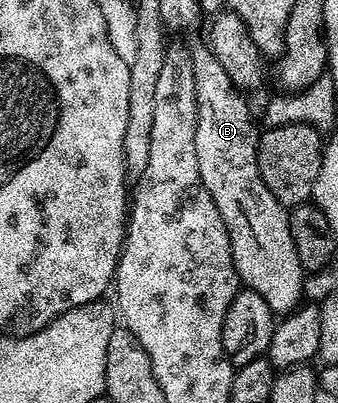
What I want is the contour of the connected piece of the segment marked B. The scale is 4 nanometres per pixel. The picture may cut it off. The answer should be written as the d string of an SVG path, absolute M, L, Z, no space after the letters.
M202 48L202 50L198 51L195 49L192 57L194 59L194 79L196 80L196 108L198 109L198 119L196 120L196 164L200 168L200 180L208 192L208 196L212 196L212 200L216 204L216 212L220 212L220 220L224 220L224 228L228 232L228 240L232 248L232 260L238 273L239 283L245 289L255 290L260 296L264 296L264 304L268 304L268 308L274 311L275 315L281 316L288 314L291 310L298 309L300 303L303 301L302 277L304 277L304 271L300 264L300 256L296 256L296 244L292 240L290 215L287 207L282 206L280 200L276 200L276 196L272 196L272 192L268 192L268 184L264 184L264 180L260 176L260 168L258 167L258 139L260 137L260 129L258 130L253 116L250 115L249 104L242 99L245 97L228 80L228 74L224 72L224 68L220 68L220 62L216 60L216 56L210 53L209 49Z

